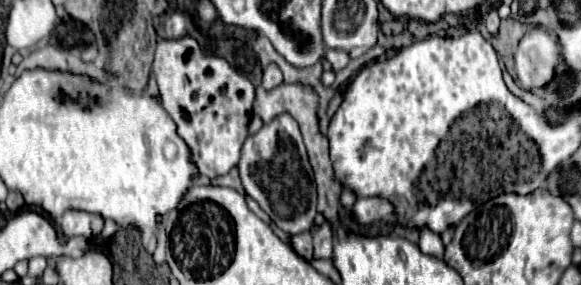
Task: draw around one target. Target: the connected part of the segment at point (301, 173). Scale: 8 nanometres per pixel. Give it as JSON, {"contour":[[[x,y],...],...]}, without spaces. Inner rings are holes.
{"contour":[[[290,114],[276,116],[270,124],[264,124],[258,134],[248,136],[242,146],[238,168],[246,194],[258,202],[280,230],[300,234],[312,228],[312,220],[316,216],[316,182],[298,122]],[[276,152],[278,158],[274,158]]]}

